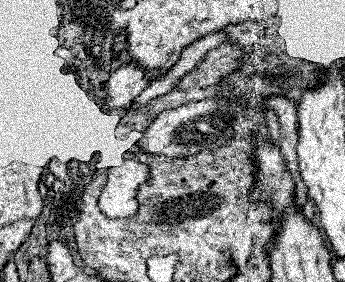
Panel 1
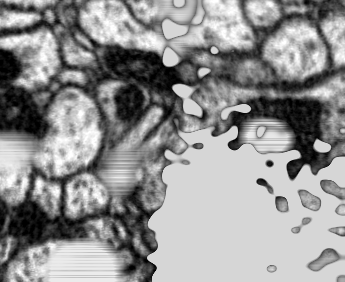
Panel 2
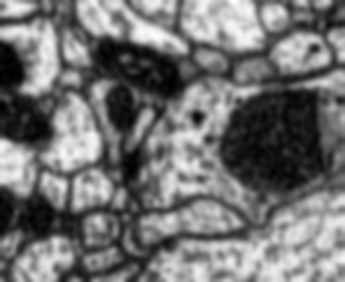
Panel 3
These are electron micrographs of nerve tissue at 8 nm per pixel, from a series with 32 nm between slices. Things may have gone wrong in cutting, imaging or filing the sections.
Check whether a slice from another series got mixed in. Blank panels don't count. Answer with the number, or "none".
1

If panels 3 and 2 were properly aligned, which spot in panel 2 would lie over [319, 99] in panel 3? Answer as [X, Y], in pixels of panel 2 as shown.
[321, 110]

